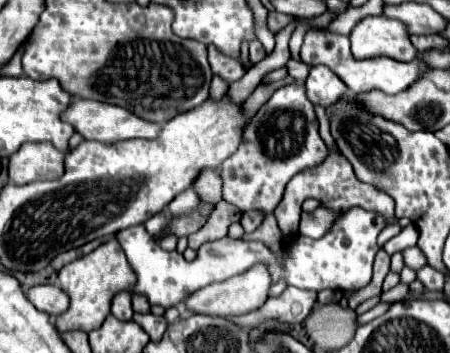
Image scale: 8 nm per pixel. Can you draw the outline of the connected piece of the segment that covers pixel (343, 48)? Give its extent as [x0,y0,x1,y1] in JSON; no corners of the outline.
[299,28,421,94]

